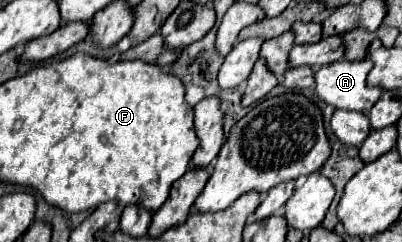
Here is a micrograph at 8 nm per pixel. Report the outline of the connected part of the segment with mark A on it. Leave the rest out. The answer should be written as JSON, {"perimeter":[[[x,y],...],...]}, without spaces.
{"perimeter":[[[372,59],[334,61],[314,73],[316,93],[336,109],[368,113],[380,99],[380,87],[368,87],[366,75],[372,69]]]}

